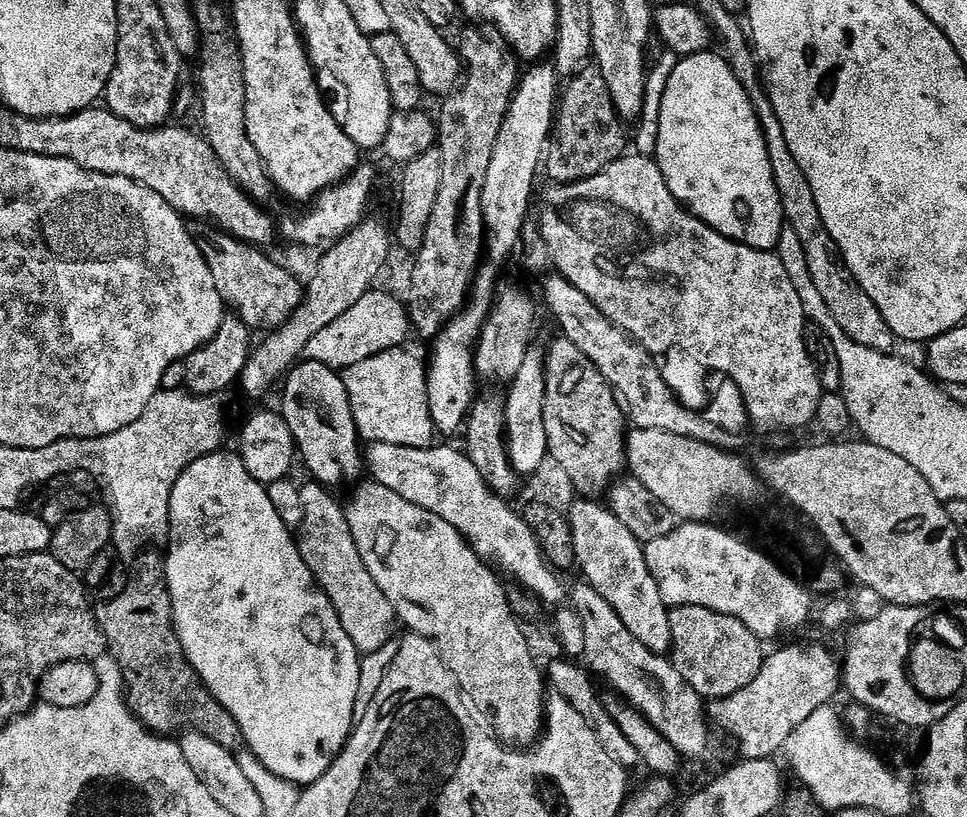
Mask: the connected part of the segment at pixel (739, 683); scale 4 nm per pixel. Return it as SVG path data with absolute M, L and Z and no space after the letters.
M681 607L678 621L683 625L678 633L678 644L684 649L680 656L684 659L687 679L704 698L720 696L727 698L740 691L746 691L764 666L765 645L761 637L750 631L738 617L716 613L714 610L698 607Z

